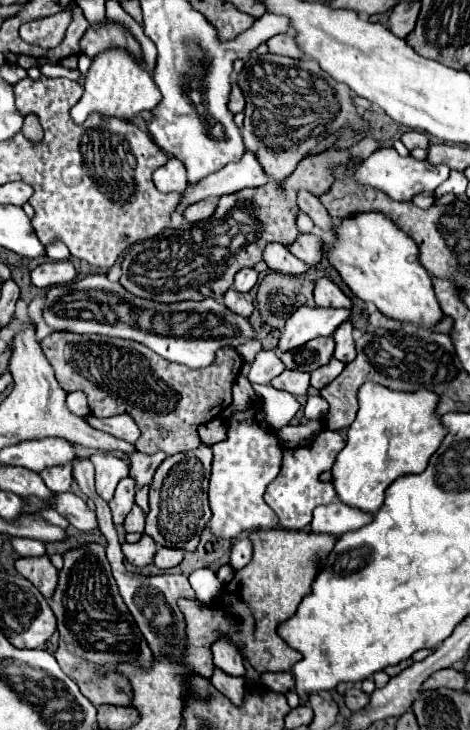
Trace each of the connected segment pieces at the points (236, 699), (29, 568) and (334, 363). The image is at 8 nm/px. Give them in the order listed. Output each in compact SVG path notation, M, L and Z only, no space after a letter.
M216 667L216 671L212 673L212 685L226 695L232 703L240 705L242 703L242 695L244 695L244 677L234 677L234 675L224 675L224 671L220 671L220 667Z
M48 555L18 559L16 561L16 569L28 581L32 581L46 599L52 597L52 593L56 589L56 581L58 581L58 569L50 563Z
M330 359L330 363L328 365L324 365L324 367L318 367L314 373L312 373L312 381L310 381L310 385L312 387L316 387L316 389L322 389L322 387L326 387L328 383L332 383L340 373L342 373L342 369L346 367L346 363L340 363L338 359Z

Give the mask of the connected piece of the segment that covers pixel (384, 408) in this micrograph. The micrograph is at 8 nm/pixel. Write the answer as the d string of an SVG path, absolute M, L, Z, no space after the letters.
M364 383L358 391L358 401L360 411L346 433L346 447L338 453L330 471L330 483L342 503L336 499L330 505L316 507L310 523L312 533L338 537L368 525L372 521L372 515L368 513L376 513L380 509L386 487L406 473L422 473L446 435L446 429L440 427L440 419L432 413L438 403L438 397L432 391L420 389L416 393L404 393L388 391L376 383Z

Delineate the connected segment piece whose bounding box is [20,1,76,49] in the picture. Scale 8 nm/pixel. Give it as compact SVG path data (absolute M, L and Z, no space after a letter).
M72 1L72 5L68 9L62 9L60 13L56 13L52 17L24 23L20 27L20 37L26 43L42 47L42 49L58 47L60 41L64 39L64 31L68 29L68 23L72 21L72 7L76 7L76 1Z

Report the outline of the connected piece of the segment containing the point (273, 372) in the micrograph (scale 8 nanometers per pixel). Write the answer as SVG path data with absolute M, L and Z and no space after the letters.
M260 351L252 363L252 369L248 373L248 379L252 383L268 385L276 375L284 371L284 363L276 355L276 351Z

